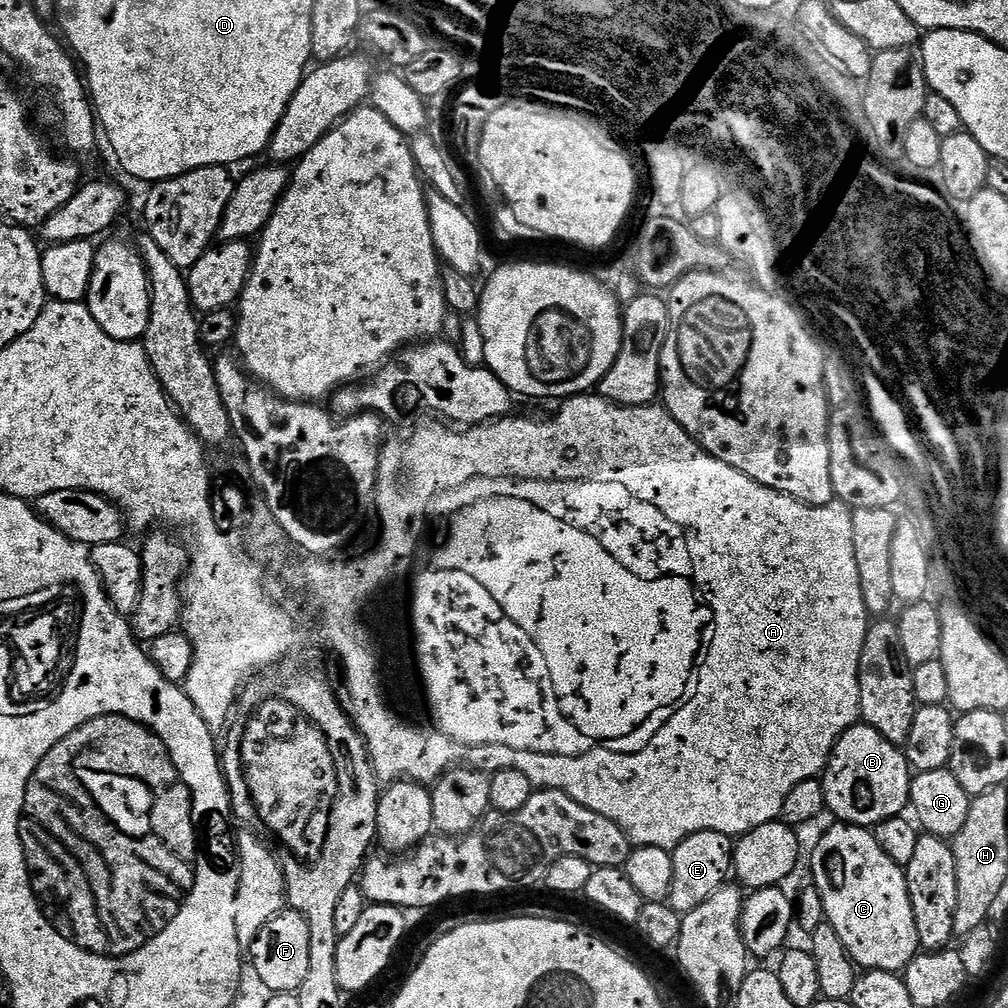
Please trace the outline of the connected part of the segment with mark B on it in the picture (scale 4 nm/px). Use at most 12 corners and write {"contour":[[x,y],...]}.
{"contour":[[858,722],[828,755],[824,803],[871,829],[910,804],[907,756]]}

